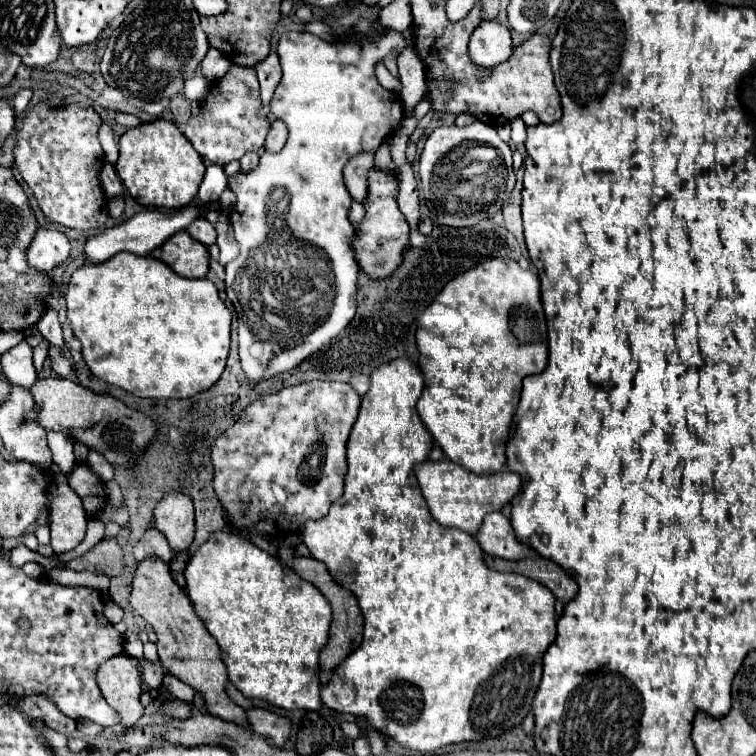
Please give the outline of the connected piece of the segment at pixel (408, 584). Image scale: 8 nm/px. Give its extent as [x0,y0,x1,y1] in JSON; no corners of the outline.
[303,362,557,754]

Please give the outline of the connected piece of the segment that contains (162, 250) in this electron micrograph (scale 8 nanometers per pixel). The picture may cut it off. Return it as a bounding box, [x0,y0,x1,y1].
[151,232,209,278]

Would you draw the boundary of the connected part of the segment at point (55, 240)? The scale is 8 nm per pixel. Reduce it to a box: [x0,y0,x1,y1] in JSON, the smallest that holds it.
[27,228,71,272]

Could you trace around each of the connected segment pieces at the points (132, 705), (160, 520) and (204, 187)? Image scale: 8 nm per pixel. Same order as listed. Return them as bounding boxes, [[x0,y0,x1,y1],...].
[[97,652,143,728],[153,494,195,554],[199,164,227,202]]

